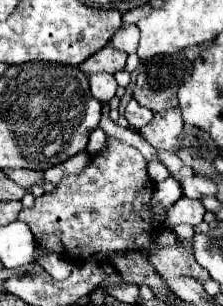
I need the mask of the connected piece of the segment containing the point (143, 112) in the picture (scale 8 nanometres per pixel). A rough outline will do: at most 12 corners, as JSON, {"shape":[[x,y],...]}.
{"shape":[[135,99],[125,107],[125,117],[133,129],[141,129],[153,119],[147,107]]}

